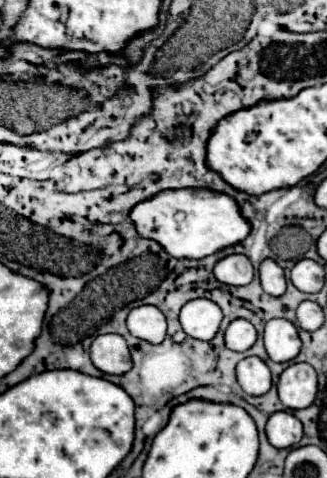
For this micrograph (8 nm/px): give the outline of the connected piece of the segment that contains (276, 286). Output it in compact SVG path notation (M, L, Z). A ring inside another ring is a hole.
M264 259L260 265L260 281L262 281L262 289L268 295L282 295L286 291L286 279L284 279L284 271L282 267L274 261L274 259Z

